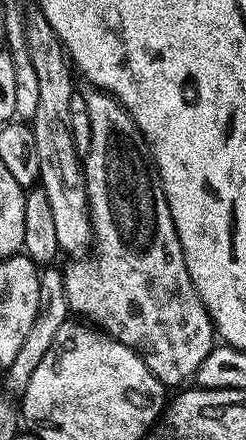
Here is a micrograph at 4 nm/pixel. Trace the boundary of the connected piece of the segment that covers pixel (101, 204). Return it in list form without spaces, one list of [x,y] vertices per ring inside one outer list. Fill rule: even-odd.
[[[92,87],[86,88],[84,95],[87,115],[91,119],[91,147],[83,158],[83,168],[89,221],[93,225],[91,249],[97,254],[70,260],[73,262],[64,266],[67,303],[78,318],[137,352],[151,374],[164,386],[188,386],[196,378],[203,359],[207,359],[215,347],[215,330],[209,312],[203,307],[203,299],[199,299],[199,291],[195,291],[195,283],[191,283],[191,275],[187,275],[183,247],[167,207],[153,152],[123,103]]]

